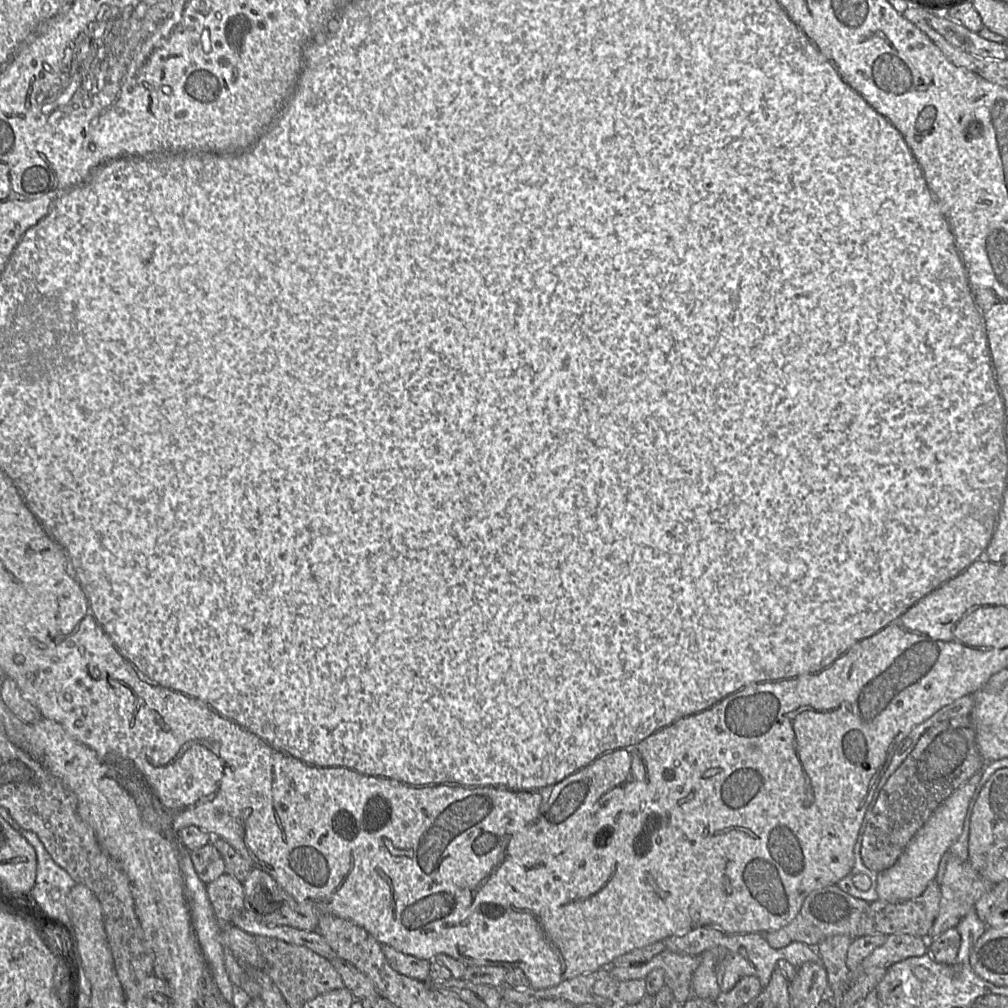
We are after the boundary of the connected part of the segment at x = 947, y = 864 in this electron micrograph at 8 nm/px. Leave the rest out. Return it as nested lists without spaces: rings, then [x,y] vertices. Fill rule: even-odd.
[[[949,851],[944,854],[940,861],[935,880],[940,882],[940,903],[939,911],[929,932],[928,939],[939,936],[949,928],[956,927],[960,920],[974,908],[975,903],[993,887],[968,861],[952,857]]]

